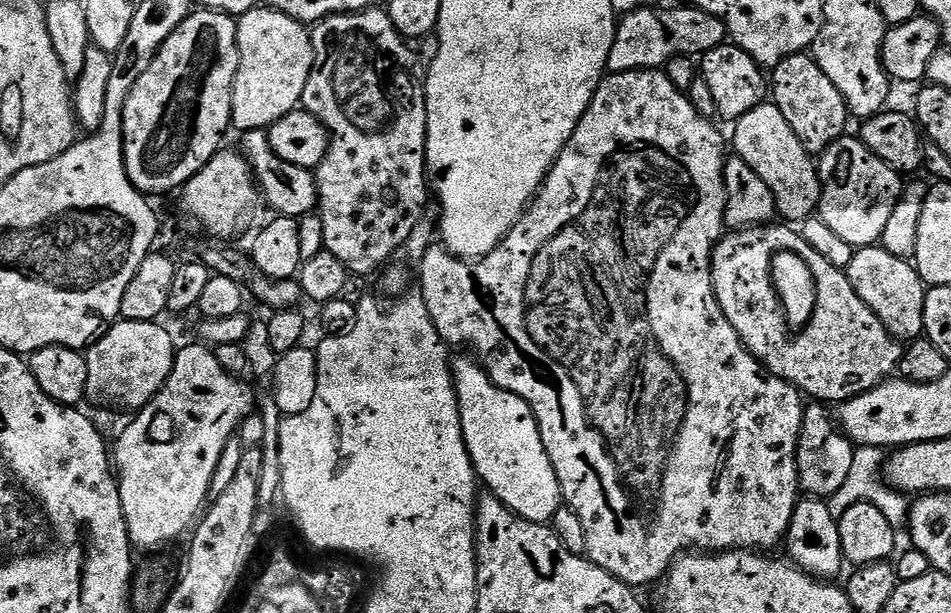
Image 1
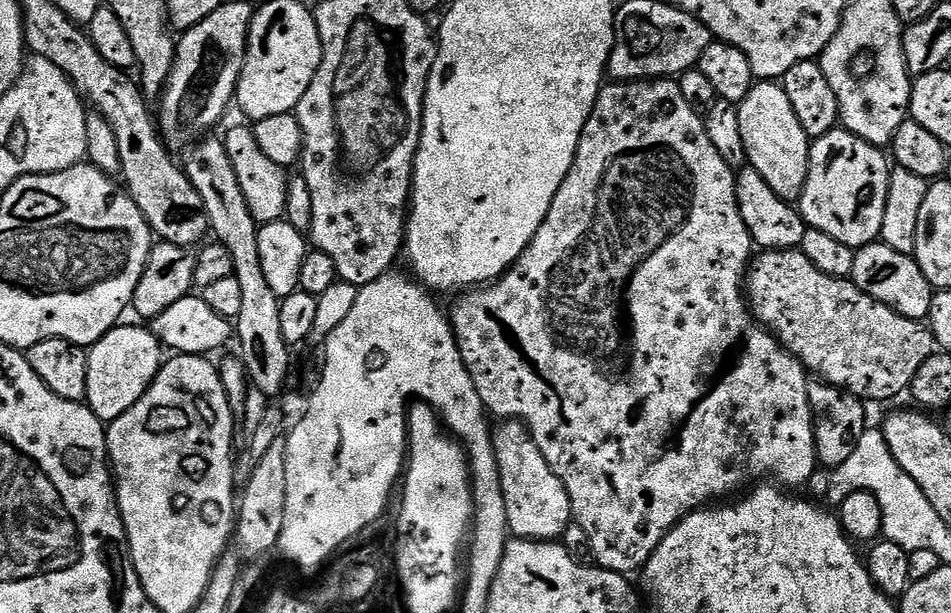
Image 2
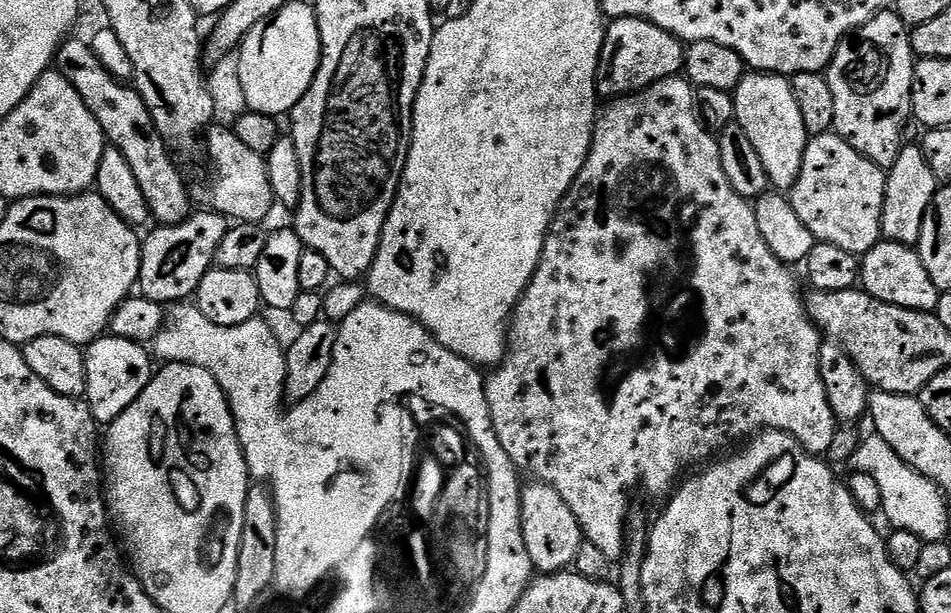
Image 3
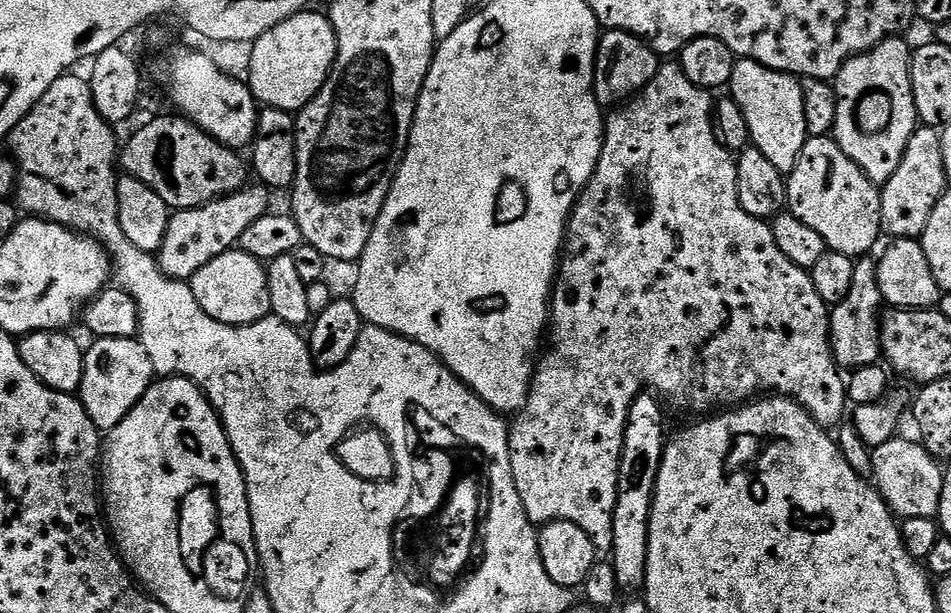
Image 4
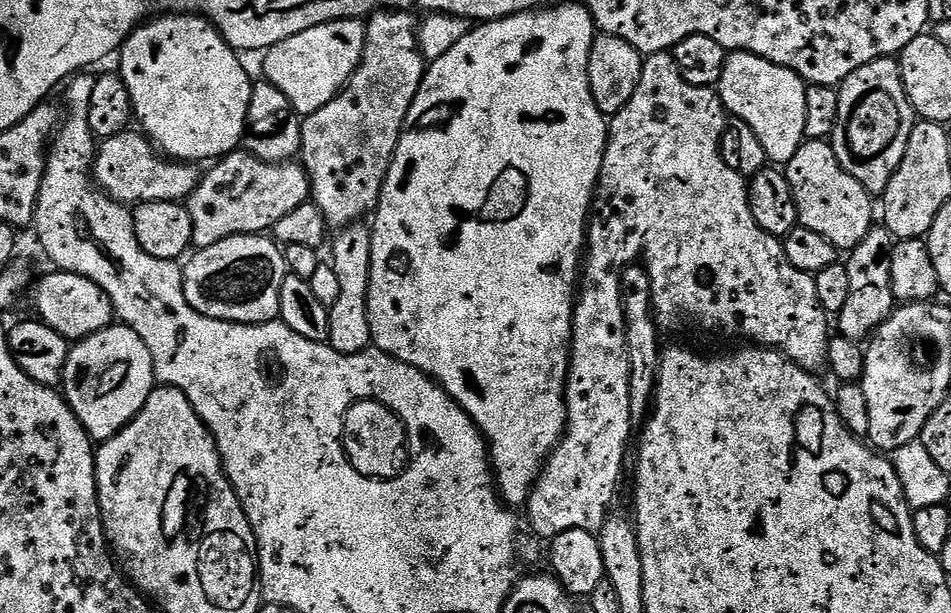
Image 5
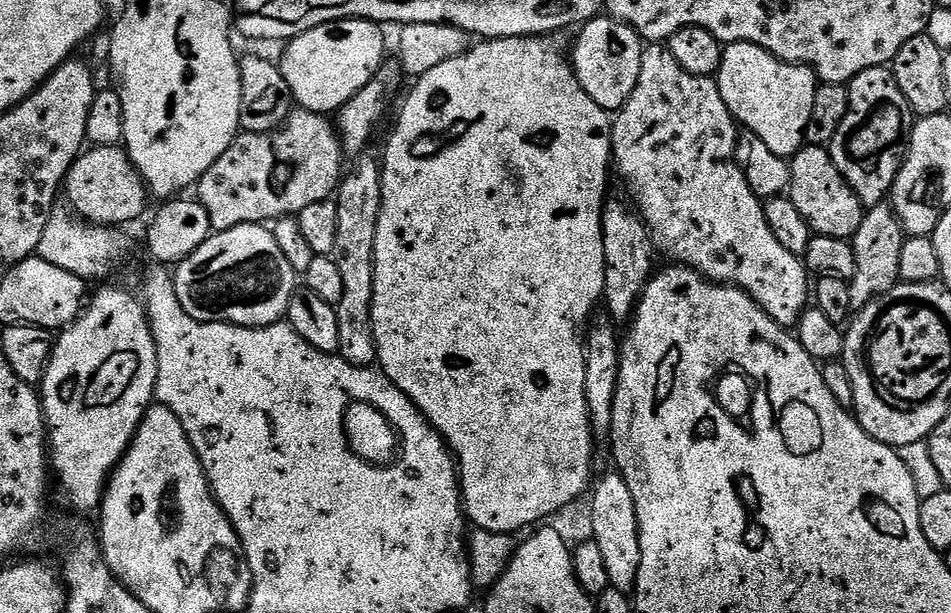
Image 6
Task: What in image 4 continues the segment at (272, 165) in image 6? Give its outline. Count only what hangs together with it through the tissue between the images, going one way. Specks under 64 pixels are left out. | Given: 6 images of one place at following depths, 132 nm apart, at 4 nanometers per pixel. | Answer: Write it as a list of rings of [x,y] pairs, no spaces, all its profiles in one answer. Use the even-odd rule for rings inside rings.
[[[245,186],[221,200],[211,200],[197,208],[176,210],[169,215],[166,238],[158,253],[158,263],[162,274],[175,280],[191,281],[194,273],[202,270],[206,262],[218,258],[218,254],[231,252],[239,245],[242,230],[258,222],[258,218],[269,215],[269,189],[263,186]]]

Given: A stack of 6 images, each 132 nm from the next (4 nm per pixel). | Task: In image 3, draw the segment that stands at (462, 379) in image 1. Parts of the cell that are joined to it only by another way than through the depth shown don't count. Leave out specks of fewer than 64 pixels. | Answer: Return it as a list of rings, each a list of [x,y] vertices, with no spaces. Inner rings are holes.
[[[525,483],[521,490],[522,535],[530,562],[540,574],[571,569],[576,562],[578,546],[586,539],[578,518],[574,518],[574,510],[562,502],[562,494],[558,494],[558,490],[548,484],[531,483]]]

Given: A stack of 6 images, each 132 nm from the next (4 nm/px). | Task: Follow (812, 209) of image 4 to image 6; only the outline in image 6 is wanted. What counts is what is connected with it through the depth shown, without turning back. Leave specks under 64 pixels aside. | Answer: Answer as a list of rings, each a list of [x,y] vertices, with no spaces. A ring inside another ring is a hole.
[[[805,146],[791,157],[792,183],[790,198],[798,206],[798,214],[806,218],[808,227],[818,236],[848,240],[858,230],[866,211],[846,178],[834,166],[832,153],[824,146]]]

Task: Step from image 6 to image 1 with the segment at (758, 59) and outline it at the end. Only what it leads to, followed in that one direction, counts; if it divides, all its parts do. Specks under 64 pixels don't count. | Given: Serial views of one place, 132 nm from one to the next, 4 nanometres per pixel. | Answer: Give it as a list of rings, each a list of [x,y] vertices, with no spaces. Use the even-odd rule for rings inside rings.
[[[775,102],[759,104],[750,114],[735,121],[736,133],[730,136],[730,144],[735,155],[740,156],[770,186],[770,194],[774,194],[776,211],[785,221],[803,222],[820,207],[820,173],[817,161],[798,142],[798,134],[790,130],[786,118],[782,118],[782,110],[778,110]]]

